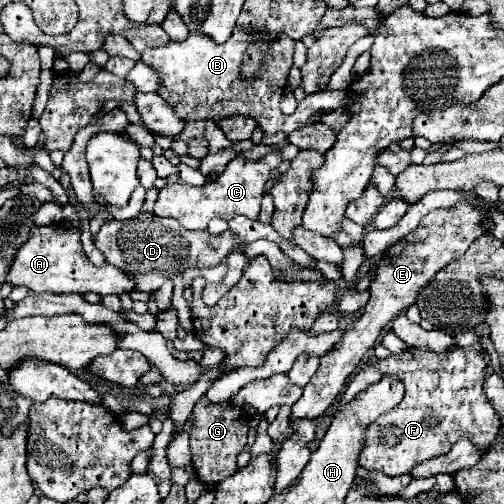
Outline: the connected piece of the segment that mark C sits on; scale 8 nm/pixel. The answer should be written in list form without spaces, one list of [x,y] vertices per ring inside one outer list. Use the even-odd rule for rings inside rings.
[[[267,154],[257,162],[251,162],[243,156],[237,156],[231,160],[225,168],[225,172],[215,180],[209,182],[203,188],[185,184],[185,182],[167,182],[157,196],[157,202],[153,206],[155,216],[169,216],[179,220],[179,224],[187,230],[205,230],[207,222],[211,218],[223,218],[231,220],[235,216],[247,216],[247,218],[257,218],[259,216],[259,202],[263,198],[263,186],[269,176],[269,168],[277,168],[281,162],[281,156]]]

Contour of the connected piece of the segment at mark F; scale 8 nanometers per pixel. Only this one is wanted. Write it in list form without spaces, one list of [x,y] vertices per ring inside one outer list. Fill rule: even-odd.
[[[479,342],[467,348],[455,346],[443,352],[407,348],[401,354],[393,354],[385,360],[375,360],[375,366],[383,370],[383,374],[397,376],[405,384],[405,396],[395,408],[379,416],[367,428],[367,444],[359,456],[361,468],[383,472],[387,476],[399,476],[399,474],[407,474],[413,466],[421,464],[423,460],[447,454],[453,448],[453,444],[461,438],[469,438],[477,446],[491,446],[493,440],[497,438],[501,430],[501,420],[483,392],[483,382],[487,378],[487,358]]]

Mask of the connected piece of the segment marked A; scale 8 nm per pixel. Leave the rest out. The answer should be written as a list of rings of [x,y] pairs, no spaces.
[[[63,222],[51,226],[35,226],[29,232],[27,242],[17,250],[11,260],[5,282],[11,286],[25,286],[31,292],[51,292],[51,294],[67,294],[67,292],[95,292],[95,294],[125,294],[135,290],[135,282],[123,270],[105,262],[103,266],[93,266],[81,248],[79,232]]]

